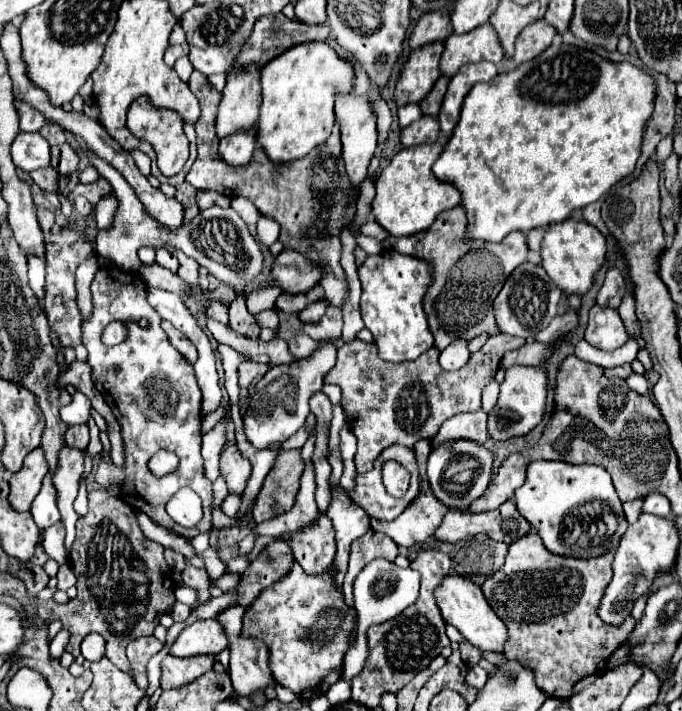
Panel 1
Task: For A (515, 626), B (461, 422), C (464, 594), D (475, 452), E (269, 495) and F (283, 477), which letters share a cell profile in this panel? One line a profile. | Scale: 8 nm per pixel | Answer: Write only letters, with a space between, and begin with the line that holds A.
A
B
C
D
E F

